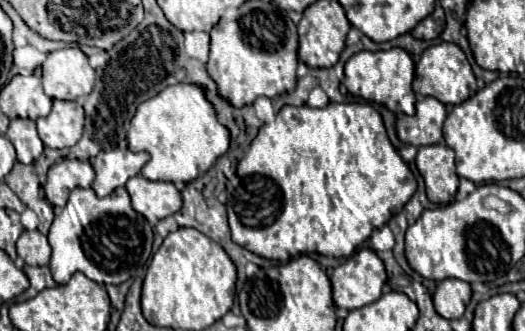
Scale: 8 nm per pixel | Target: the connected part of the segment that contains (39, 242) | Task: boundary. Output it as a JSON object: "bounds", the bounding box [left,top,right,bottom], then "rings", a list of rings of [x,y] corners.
{"bounds":[17,231,51,265],"rings":[[[23,231],[17,241],[17,253],[27,265],[49,265],[51,245],[39,231]]]}

